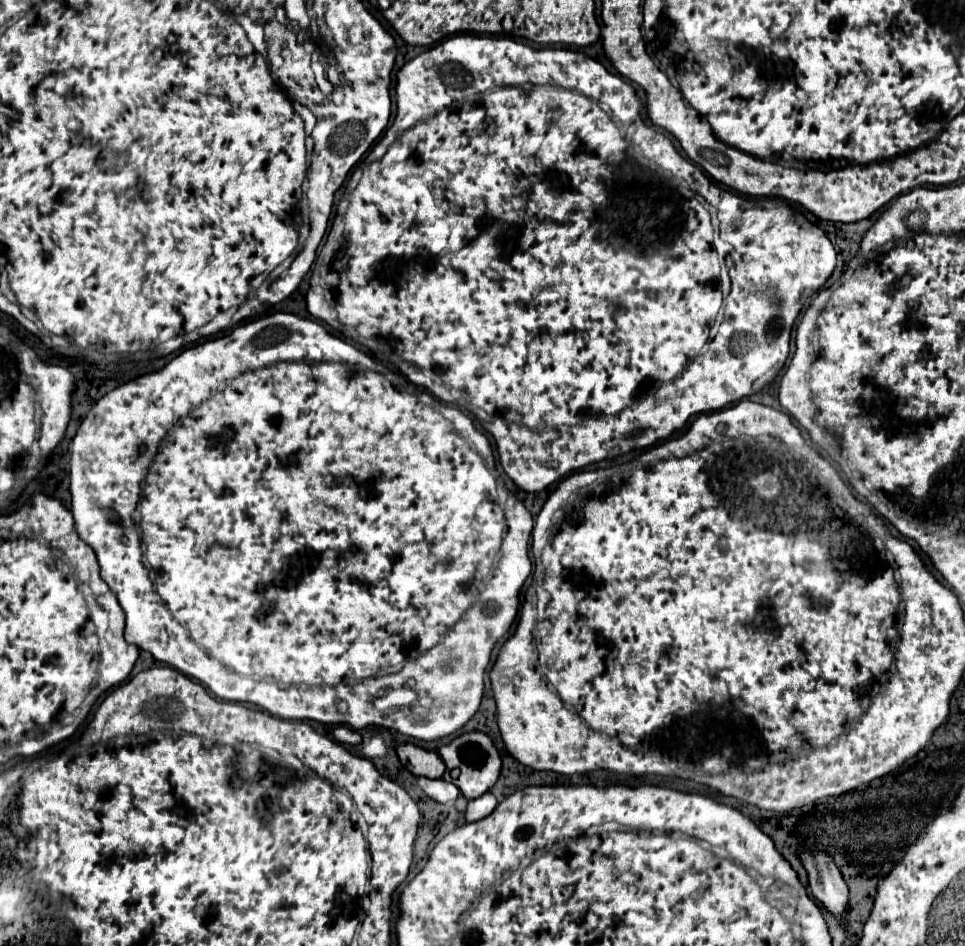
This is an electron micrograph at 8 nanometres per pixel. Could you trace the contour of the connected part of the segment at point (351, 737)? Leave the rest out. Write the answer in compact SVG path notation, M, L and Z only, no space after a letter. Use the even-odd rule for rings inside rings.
M338 725L338 727L332 731L332 735L338 743L348 743L348 745L358 745L358 743L362 743L360 733L354 731L354 729L350 729L350 727L346 727L346 725Z

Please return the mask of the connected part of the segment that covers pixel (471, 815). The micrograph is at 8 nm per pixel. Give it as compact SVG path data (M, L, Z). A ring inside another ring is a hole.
M484 793L482 797L468 801L468 807L466 807L464 817L466 817L468 823L476 823L476 821L488 817L496 809L496 805L498 805L496 797L492 793Z

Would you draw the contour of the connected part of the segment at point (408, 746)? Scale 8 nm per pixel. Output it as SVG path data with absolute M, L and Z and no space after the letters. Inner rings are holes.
M402 743L402 745L396 747L396 751L398 751L402 765L410 773L432 777L432 779L442 777L444 763L442 763L442 759L436 751L428 751L424 747L418 747L418 745L412 745L412 743Z

